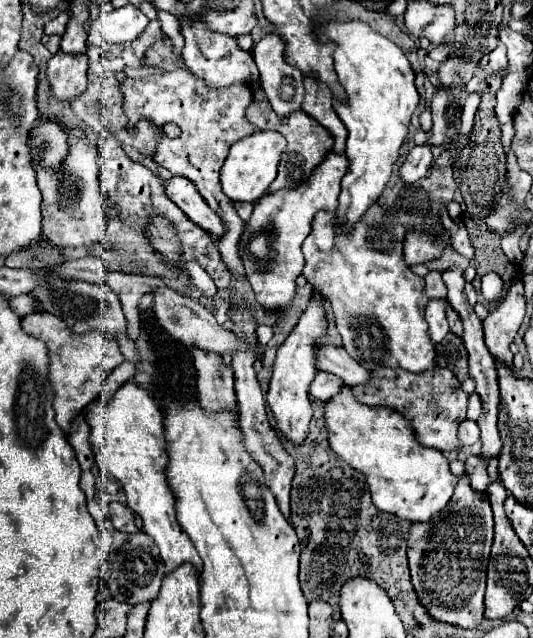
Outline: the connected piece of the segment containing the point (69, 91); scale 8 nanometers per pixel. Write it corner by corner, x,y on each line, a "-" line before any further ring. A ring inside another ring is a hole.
59,50
49,62
47,62
47,78
51,82
53,96
57,100
71,102
75,96
79,96
87,86
87,68
89,60
85,56
71,56

